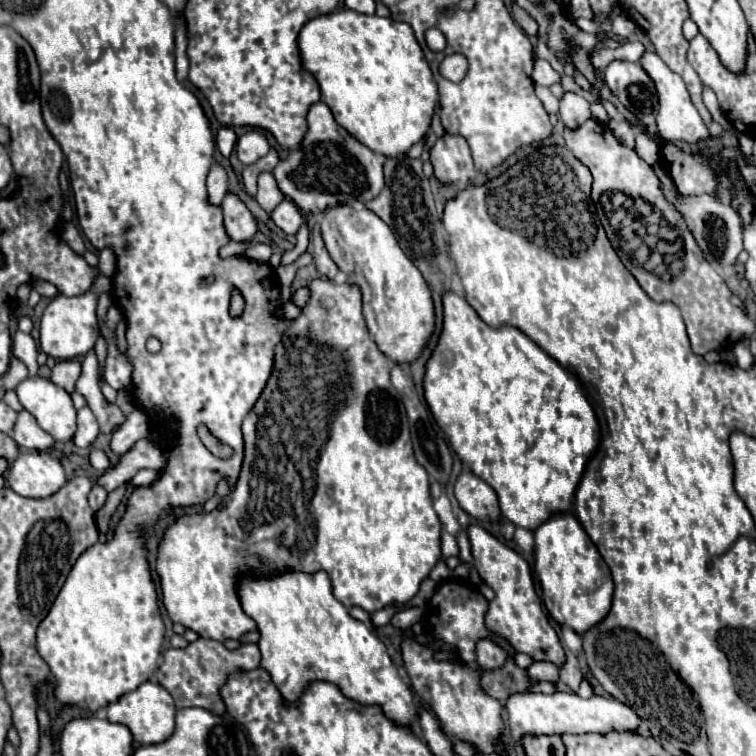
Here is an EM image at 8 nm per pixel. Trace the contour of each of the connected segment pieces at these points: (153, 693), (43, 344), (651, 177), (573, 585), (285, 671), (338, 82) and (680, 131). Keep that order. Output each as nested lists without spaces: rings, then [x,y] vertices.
[[[152,681],[142,683],[138,689],[122,695],[118,701],[110,703],[106,707],[108,719],[112,723],[120,723],[126,725],[134,737],[136,743],[140,745],[154,745],[154,743],[162,743],[170,737],[170,733],[174,731],[174,715],[176,715],[176,707],[174,701],[170,697],[170,693]]]
[[[101,276],[95,279],[92,288],[82,295],[66,297],[58,293],[50,305],[44,309],[40,323],[40,351],[54,359],[74,359],[78,355],[86,355],[96,343],[98,337],[98,319],[96,319],[96,303],[98,297],[110,290],[110,278]]]
[[[588,119],[578,129],[564,129],[566,147],[574,153],[578,161],[582,161],[592,173],[591,199],[600,209],[600,195],[610,189],[622,189],[622,193],[630,193],[642,199],[654,199],[656,203],[666,203],[660,191],[660,183],[652,171],[652,167],[642,161],[634,149],[626,149],[626,145],[618,143],[606,125],[600,125],[596,119]]]
[[[558,513],[534,531],[536,547],[536,575],[542,587],[542,601],[550,617],[562,625],[570,627],[578,635],[586,633],[606,617],[610,611],[610,597],[614,591],[610,569],[600,557],[596,545],[590,541],[580,521],[572,513]]]
[[[324,571],[306,575],[306,573],[284,573],[276,579],[254,579],[254,577],[242,577],[238,585],[238,595],[242,609],[246,615],[250,615],[260,631],[260,653],[262,661],[260,667],[266,669],[272,677],[272,683],[280,691],[282,699],[286,703],[294,703],[302,697],[306,687],[314,681],[328,681],[338,685],[344,697],[370,707],[378,705],[382,713],[396,725],[408,725],[414,727],[418,721],[418,705],[404,681],[400,679],[384,643],[362,623],[348,615],[348,607],[344,607],[340,601],[332,595],[330,579]]]
[[[342,9],[308,21],[300,31],[298,47],[302,65],[318,79],[322,101],[330,107],[336,123],[362,145],[384,157],[404,157],[412,145],[426,137],[438,109],[438,85],[434,85],[430,65],[408,23]]]
[[[646,53],[640,59],[640,65],[646,69],[646,73],[654,79],[656,83],[656,91],[658,91],[658,103],[660,103],[660,113],[656,117],[656,125],[658,125],[658,135],[662,139],[668,141],[684,141],[684,143],[698,143],[698,141],[706,141],[710,139],[710,131],[706,127],[706,123],[702,121],[700,113],[696,111],[696,107],[690,101],[690,95],[684,87],[682,77],[678,77],[678,73],[670,71],[668,65],[656,55],[656,53]]]

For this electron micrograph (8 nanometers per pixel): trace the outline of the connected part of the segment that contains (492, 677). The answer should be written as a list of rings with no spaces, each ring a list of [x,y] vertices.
[[[510,653],[510,657],[506,659],[506,665],[500,671],[484,671],[482,679],[480,679],[482,691],[486,695],[498,699],[500,703],[506,701],[506,697],[510,697],[510,693],[524,691],[530,685],[532,685],[532,681],[526,679],[526,671],[516,669],[512,665],[512,653]]]

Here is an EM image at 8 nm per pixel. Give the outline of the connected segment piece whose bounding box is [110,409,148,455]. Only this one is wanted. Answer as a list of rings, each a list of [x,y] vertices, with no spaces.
[[[134,409],[128,419],[112,433],[112,453],[116,455],[124,455],[138,439],[146,437],[148,435],[148,429],[146,429],[146,413],[140,411],[140,409]]]

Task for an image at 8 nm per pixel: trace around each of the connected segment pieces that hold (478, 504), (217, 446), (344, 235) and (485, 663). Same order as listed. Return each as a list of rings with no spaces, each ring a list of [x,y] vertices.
[[[462,471],[454,485],[456,499],[460,507],[480,521],[500,521],[498,497],[490,485],[470,471]]]
[[[200,425],[197,432],[204,445],[213,455],[227,459],[233,454],[233,450],[229,446],[220,443],[204,425]]]
[[[338,205],[338,207],[324,211],[322,239],[324,239],[326,249],[328,249],[330,257],[334,259],[334,263],[348,275],[348,281],[358,283],[358,287],[362,289],[364,319],[366,319],[368,331],[370,331],[374,343],[378,345],[378,349],[392,363],[398,363],[398,365],[416,361],[422,355],[422,351],[426,349],[426,345],[436,329],[436,313],[434,313],[430,289],[428,289],[422,273],[418,273],[414,263],[404,255],[404,251],[400,249],[390,227],[368,209],[356,211],[348,205]]]
[[[478,641],[478,647],[476,647],[476,653],[478,653],[478,663],[480,663],[480,669],[490,669],[490,667],[500,667],[506,659],[506,653],[492,641]]]

